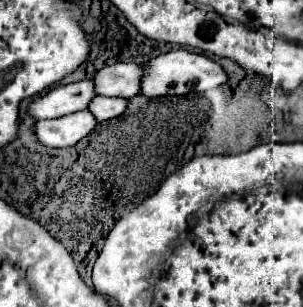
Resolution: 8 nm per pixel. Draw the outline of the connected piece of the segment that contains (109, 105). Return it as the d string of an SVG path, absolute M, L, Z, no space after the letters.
M98 96L92 100L90 104L90 112L96 116L98 122L104 122L104 120L112 120L116 116L120 116L128 106L128 100L126 98L106 98L106 96Z

